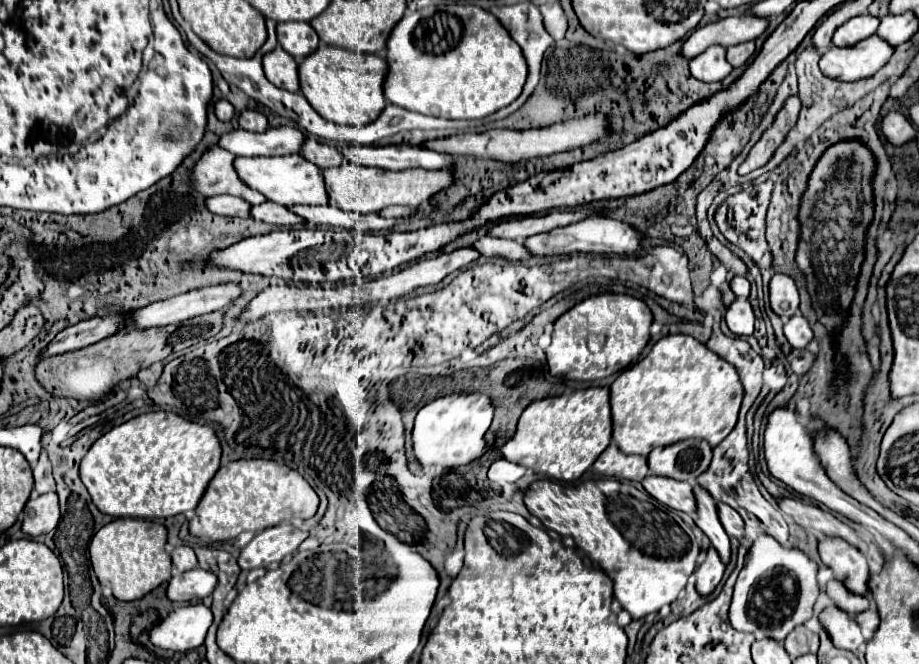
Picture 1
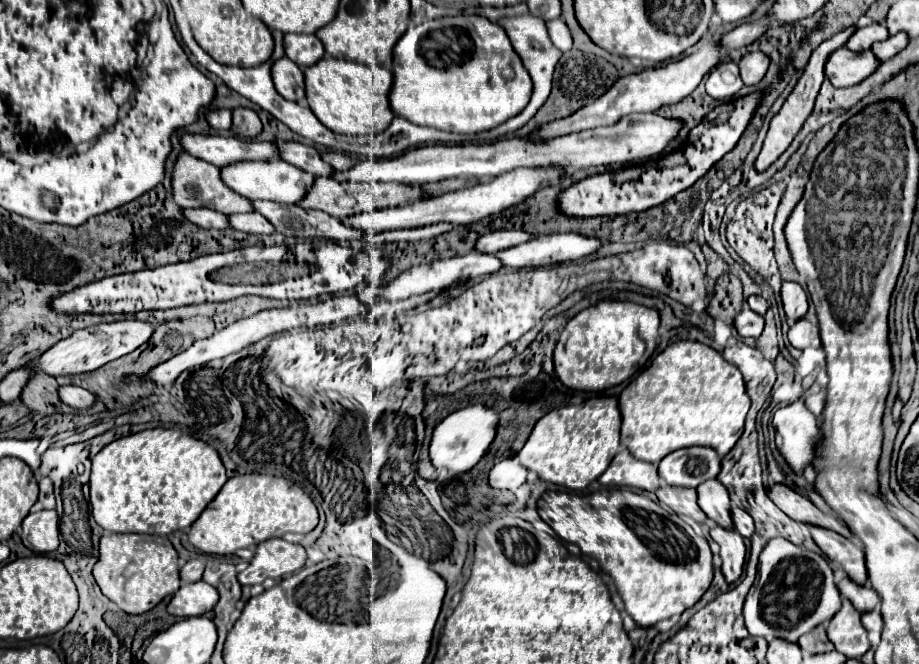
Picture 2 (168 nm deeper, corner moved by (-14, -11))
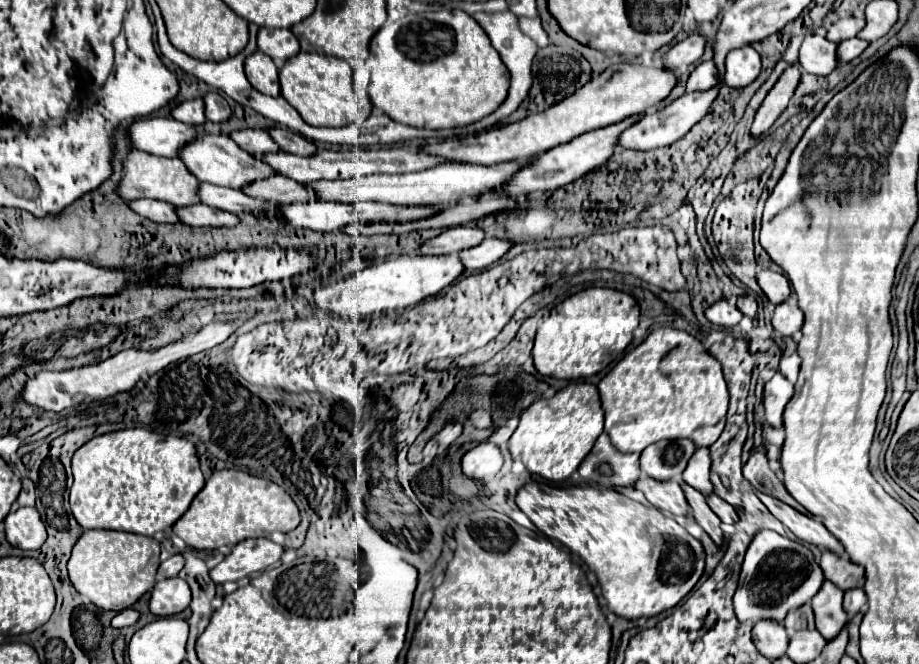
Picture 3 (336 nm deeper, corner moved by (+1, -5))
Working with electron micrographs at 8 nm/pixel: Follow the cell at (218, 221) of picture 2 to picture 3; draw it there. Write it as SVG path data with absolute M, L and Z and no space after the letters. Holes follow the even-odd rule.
M133 200L133 202L129 202L129 206L131 206L137 214L141 214L141 216L153 220L153 222L169 222L169 224L179 222L179 218L177 218L177 206L171 206L169 202Z

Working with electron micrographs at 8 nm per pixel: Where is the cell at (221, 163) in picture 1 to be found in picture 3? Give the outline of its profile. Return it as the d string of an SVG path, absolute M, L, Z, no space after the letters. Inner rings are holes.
M133 150L125 162L125 174L121 176L119 196L127 200L155 198L155 200L171 202L175 206L191 206L201 202L197 194L197 184L199 180L189 172L189 168L185 166L185 162L181 162L181 158L165 158L143 150Z

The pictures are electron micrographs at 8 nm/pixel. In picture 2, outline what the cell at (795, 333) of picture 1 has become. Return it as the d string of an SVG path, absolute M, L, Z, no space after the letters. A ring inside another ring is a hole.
M800 318L790 330L788 330L788 340L794 348L804 350L808 346L820 346L820 338L816 334L816 326L812 326L806 318Z

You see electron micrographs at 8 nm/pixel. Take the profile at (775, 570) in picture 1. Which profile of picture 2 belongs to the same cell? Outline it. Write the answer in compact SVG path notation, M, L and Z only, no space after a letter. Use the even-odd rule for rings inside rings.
M774 538L760 554L758 576L744 602L744 620L752 636L762 636L768 642L772 638L798 642L802 634L830 620L840 610L840 604L840 592L834 584L828 560L784 538Z

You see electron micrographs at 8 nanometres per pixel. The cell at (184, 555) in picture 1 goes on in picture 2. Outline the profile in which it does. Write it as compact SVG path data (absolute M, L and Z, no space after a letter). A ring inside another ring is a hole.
M200 558L188 560L180 568L180 580L182 580L182 584L186 584L186 582L198 582L202 578L202 572L204 572L204 562Z

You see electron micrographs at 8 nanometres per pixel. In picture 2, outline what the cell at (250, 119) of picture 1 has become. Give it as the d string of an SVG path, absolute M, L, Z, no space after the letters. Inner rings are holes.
M234 108L232 110L232 132L240 138L254 138L262 132L262 122L254 110Z

